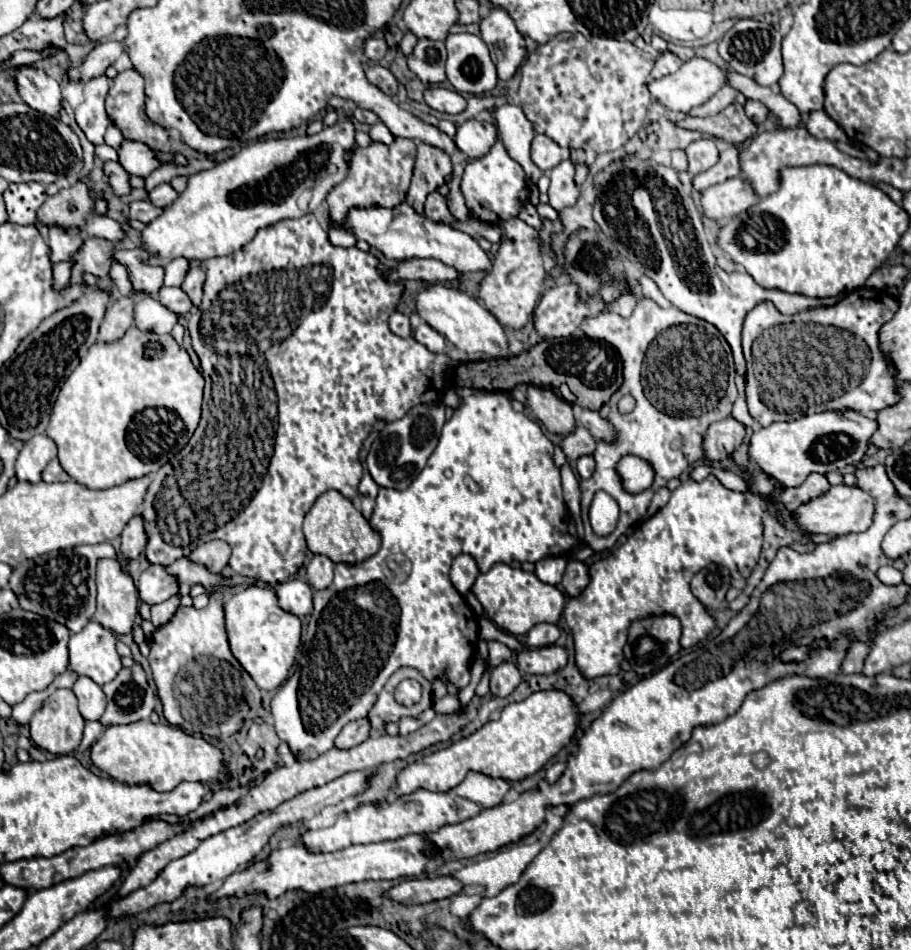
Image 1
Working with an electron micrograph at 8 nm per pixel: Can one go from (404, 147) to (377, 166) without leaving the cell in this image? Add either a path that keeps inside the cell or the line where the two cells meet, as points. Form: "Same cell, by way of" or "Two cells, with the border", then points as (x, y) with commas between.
Same cell, by way of (393, 149), (392, 168)

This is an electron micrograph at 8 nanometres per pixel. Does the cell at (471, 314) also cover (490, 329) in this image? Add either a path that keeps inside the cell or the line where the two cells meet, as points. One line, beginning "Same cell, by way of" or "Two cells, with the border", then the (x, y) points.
Same cell, by way of (482, 321)

